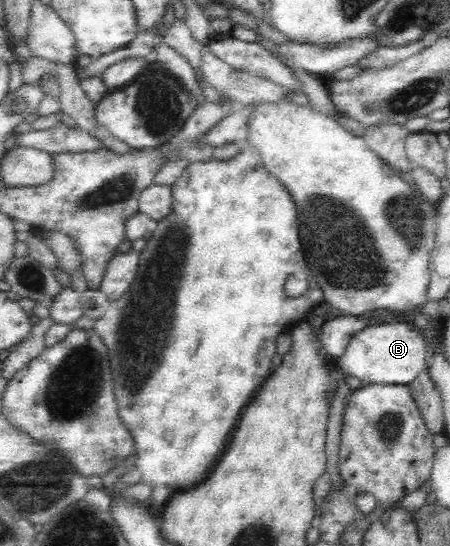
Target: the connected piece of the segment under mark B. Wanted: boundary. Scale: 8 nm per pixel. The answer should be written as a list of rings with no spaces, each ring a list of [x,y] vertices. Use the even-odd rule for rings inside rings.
[[[403,321],[369,325],[351,336],[338,364],[344,376],[357,377],[363,385],[408,385],[427,366],[426,346],[420,330]]]

